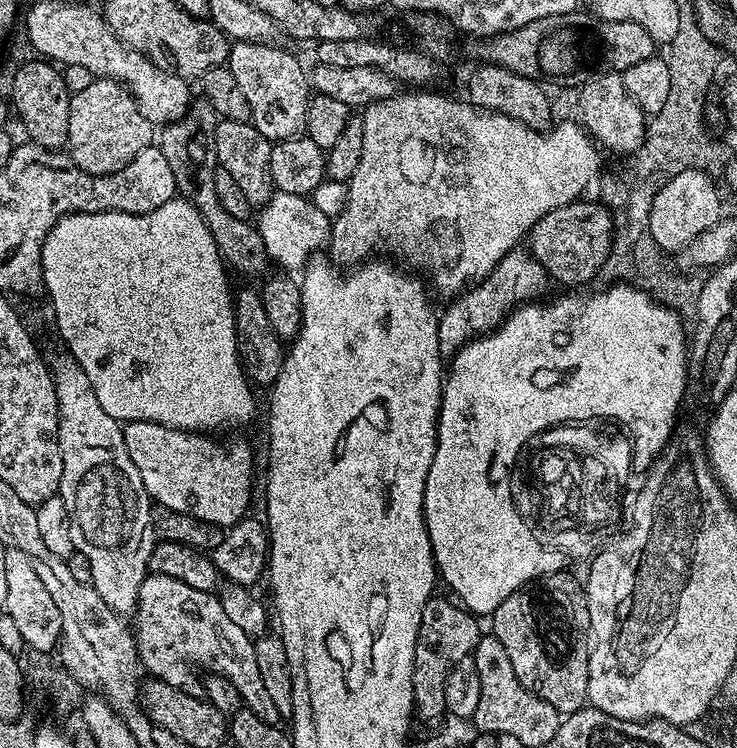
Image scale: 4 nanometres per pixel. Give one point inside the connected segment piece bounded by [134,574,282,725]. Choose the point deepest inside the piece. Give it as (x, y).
(199, 630)

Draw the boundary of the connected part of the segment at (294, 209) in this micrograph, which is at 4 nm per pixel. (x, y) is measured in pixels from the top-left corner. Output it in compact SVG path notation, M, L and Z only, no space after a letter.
M273 191L270 202L259 209L258 227L269 259L274 264L281 264L284 270L303 269L319 253L316 251L329 243L332 234L332 220L322 214L308 196L277 191Z

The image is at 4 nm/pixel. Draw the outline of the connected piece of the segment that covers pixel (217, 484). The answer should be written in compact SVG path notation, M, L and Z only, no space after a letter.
M129 420L123 425L124 437L126 438L126 450L130 450L130 458L134 461L134 466L138 466L138 474L142 474L142 486L146 486L149 497L159 507L168 508L178 514L186 514L198 518L207 524L213 524L222 529L233 528L237 522L245 519L249 515L248 503L252 500L252 452L244 444L232 444L229 448L223 448L216 440L211 440L212 436L199 432L183 432L181 428L168 428L164 424L154 422L142 422L141 420Z

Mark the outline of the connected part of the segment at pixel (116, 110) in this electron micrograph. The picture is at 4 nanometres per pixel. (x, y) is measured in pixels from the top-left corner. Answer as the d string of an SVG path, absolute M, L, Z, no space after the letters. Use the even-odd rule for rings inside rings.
M97 79L70 98L70 130L67 155L76 167L92 176L122 170L137 159L154 140L154 126L138 108L138 102L119 80ZM153 132L153 136L152 136Z

